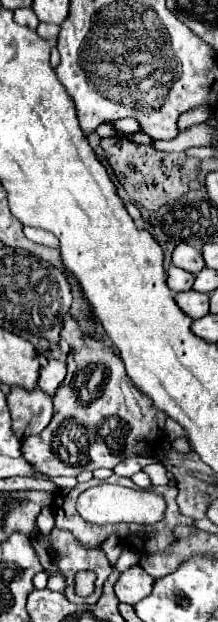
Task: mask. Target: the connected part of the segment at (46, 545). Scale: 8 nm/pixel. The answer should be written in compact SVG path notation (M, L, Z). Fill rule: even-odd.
M53 528L49 534L37 532L37 536L31 538L31 544L33 544L37 556L41 558L43 570L45 570L49 576L55 574L55 572L59 572L59 574L65 576L67 586L65 586L63 594L67 596L67 600L71 600L71 602L75 602L75 604L95 604L95 602L99 600L99 596L101 596L101 592L103 592L103 582L105 582L107 576L113 572L113 566L109 564L109 560L107 560L107 556L103 554L103 550L99 550L99 548L85 548L79 540L75 540L75 536L71 536L71 532L59 530L59 528ZM79 570L93 570L93 572L97 574L95 592L93 592L89 598L79 598L79 596L75 596L75 582L73 582L73 580L75 580L75 572L79 572Z

